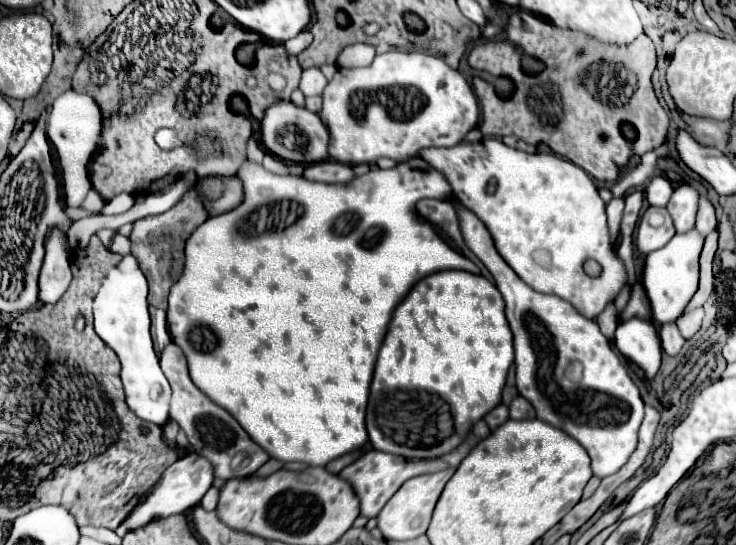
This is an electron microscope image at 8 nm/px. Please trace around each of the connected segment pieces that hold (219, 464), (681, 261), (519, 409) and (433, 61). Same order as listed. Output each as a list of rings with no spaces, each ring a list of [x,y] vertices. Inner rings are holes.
[[[170,343],[166,345],[166,349],[162,351],[160,355],[160,365],[162,365],[162,371],[166,375],[166,379],[170,381],[172,385],[172,403],[170,403],[170,419],[176,421],[180,425],[180,429],[186,433],[190,445],[194,447],[194,451],[202,457],[206,457],[210,463],[212,463],[212,469],[214,469],[214,477],[216,479],[230,479],[230,477],[248,477],[252,473],[258,471],[260,465],[264,465],[270,455],[258,447],[250,437],[248,433],[240,427],[240,423],[222,407],[218,407],[212,399],[208,399],[190,379],[188,375],[188,367],[186,367],[186,357],[182,353],[182,349],[176,345],[176,343]],[[244,451],[248,457],[250,457],[250,463],[240,471],[240,473],[234,473],[230,463],[232,463],[232,457],[236,453]]]
[[[692,229],[684,235],[674,235],[662,249],[656,249],[646,257],[646,267],[642,273],[642,287],[646,291],[646,297],[650,301],[652,319],[660,325],[676,321],[678,315],[684,311],[684,307],[690,303],[692,295],[698,289],[698,257],[702,251],[704,239],[698,237],[698,233]]]
[[[516,397],[510,405],[510,419],[534,419],[534,407],[524,399],[524,397]]]
[[[390,51],[376,55],[370,67],[342,69],[338,67],[332,81],[328,81],[324,93],[324,107],[320,117],[330,133],[328,153],[338,163],[358,165],[376,163],[380,157],[408,161],[426,147],[454,147],[462,137],[478,125],[478,101],[466,79],[450,69],[440,57],[426,53],[404,53]]]

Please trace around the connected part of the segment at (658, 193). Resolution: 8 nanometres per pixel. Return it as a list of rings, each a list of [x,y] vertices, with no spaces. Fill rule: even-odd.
[[[656,175],[656,177],[648,183],[648,187],[646,187],[646,199],[648,199],[650,205],[666,207],[668,199],[672,197],[672,191],[674,191],[672,183],[670,183],[666,177]]]

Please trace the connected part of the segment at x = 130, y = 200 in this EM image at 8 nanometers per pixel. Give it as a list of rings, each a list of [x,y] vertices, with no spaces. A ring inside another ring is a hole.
[[[121,193],[106,203],[102,209],[105,215],[117,215],[128,211],[135,202],[135,196],[128,193]]]

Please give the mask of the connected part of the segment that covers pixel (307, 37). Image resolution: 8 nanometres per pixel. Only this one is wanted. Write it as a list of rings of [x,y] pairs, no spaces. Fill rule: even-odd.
[[[302,31],[296,39],[286,41],[284,47],[286,47],[286,51],[288,51],[290,57],[298,57],[310,43],[312,43],[312,33],[310,31]]]

